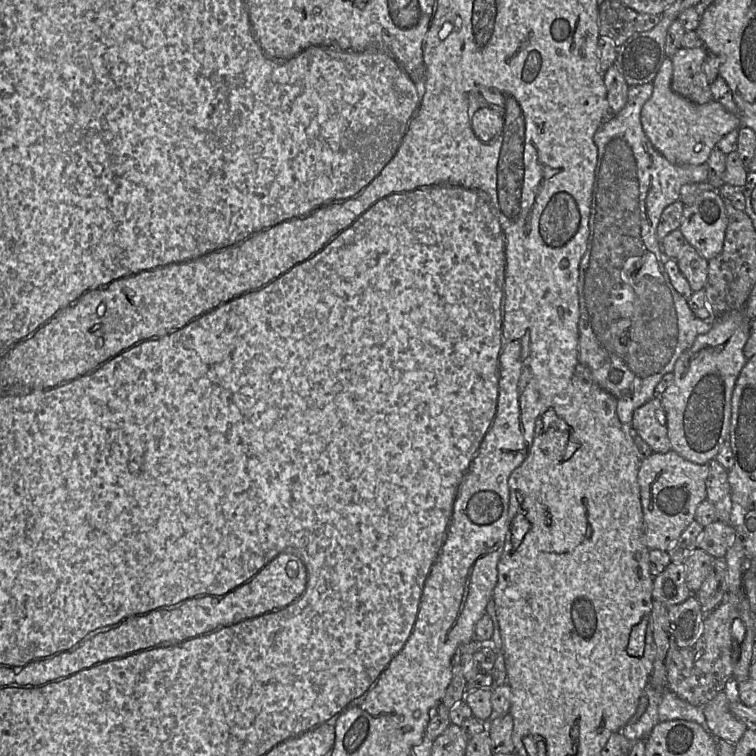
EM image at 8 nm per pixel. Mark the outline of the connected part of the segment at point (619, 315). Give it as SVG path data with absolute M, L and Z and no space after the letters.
M647 83L642 85L629 86L628 98L625 107L613 118L605 119L594 135L594 142L597 146L598 157L595 168L595 180L592 190L592 200L589 218L589 237L587 248L579 265L578 295L579 295L579 363L588 368L592 380L603 390L610 393L617 401L617 415L619 420L628 426L632 425L633 413L640 406L644 405L656 396L655 388L663 376L673 372L674 366L681 355L692 346L697 336L710 331L714 325L714 320L718 317L712 317L710 320L701 320L695 316L689 307L688 300L681 296L673 287L670 278L666 272L666 258L661 244L657 239L657 226L659 224L662 212L670 204L679 201L680 189L683 185L690 183L707 182L708 167L705 164L700 165L677 165L669 162L660 154L647 138L641 123L641 111L644 104L651 97L653 84Z

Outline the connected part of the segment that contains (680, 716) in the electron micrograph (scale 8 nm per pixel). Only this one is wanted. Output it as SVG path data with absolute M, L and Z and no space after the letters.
M668 689L662 691L658 716L660 722L672 720L692 721L701 725L705 731L711 733L705 720L703 708L691 705Z

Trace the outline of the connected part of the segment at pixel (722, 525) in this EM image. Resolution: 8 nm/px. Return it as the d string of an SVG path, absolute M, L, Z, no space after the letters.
M714 521L704 527L698 538L697 549L703 550L715 558L726 556L736 538L736 529L732 523Z

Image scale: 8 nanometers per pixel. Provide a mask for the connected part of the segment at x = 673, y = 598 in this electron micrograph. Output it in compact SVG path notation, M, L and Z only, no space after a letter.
M673 563L653 578L652 598L665 606L672 606L684 602L692 593L686 584L683 563Z

